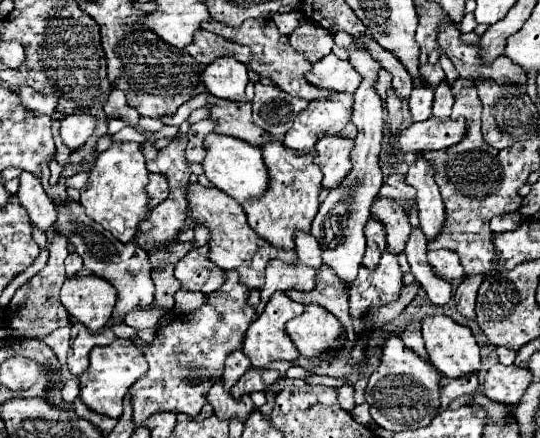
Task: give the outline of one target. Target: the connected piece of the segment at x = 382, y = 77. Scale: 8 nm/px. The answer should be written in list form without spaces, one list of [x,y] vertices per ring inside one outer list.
[[[382,70],[382,72],[378,72],[378,84],[374,84],[374,88],[378,88],[378,94],[382,96],[382,100],[386,100],[386,96],[388,96],[388,92],[390,92],[390,74],[386,72],[386,70]]]

